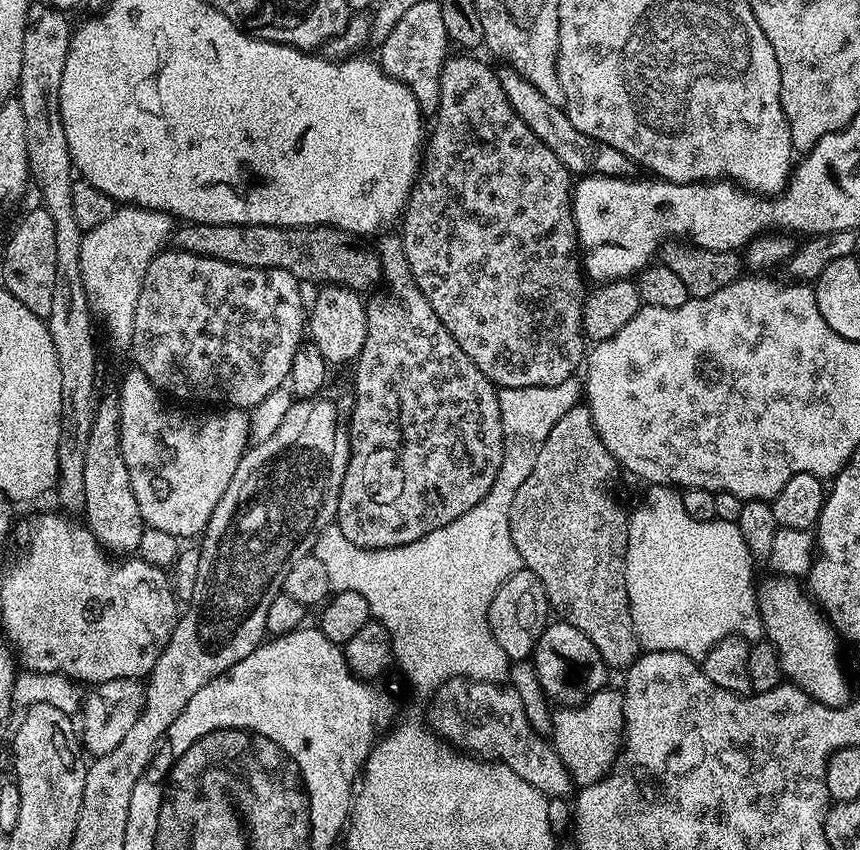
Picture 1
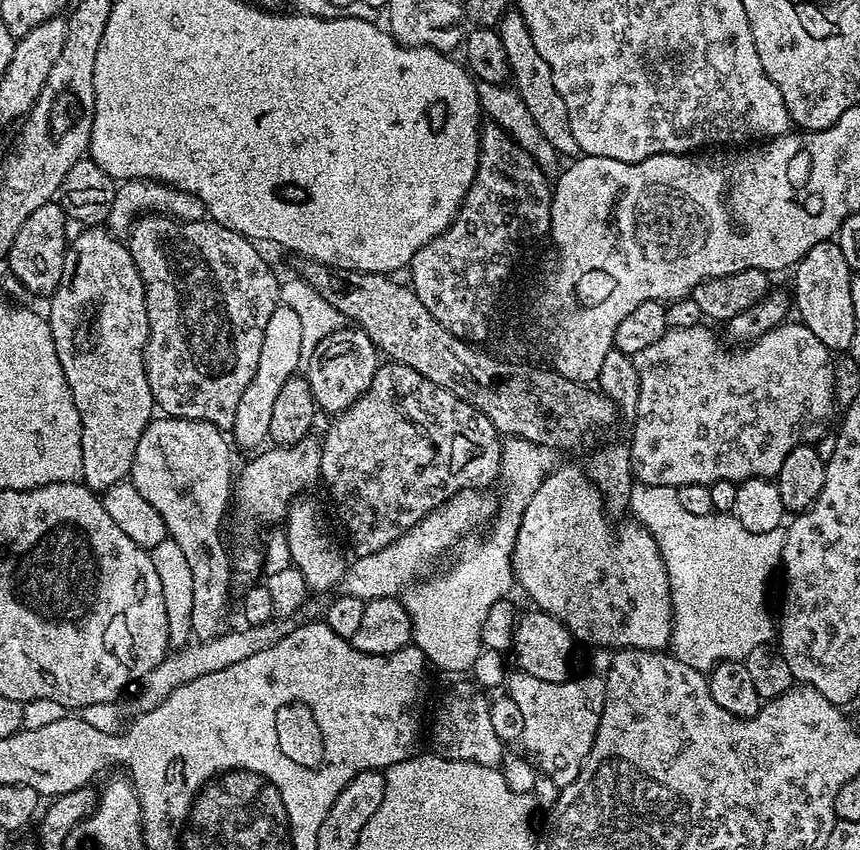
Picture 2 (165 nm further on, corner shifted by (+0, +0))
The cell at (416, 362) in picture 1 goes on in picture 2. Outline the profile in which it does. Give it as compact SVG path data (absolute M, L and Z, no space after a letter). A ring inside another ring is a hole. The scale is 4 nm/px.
M384 362L377 367L370 386L357 398L346 411L335 417L332 429L322 436L320 446L320 480L328 487L328 496L336 503L336 512L344 523L344 528L349 532L348 540L352 543L353 553L356 556L374 554L382 550L382 546L390 546L402 534L406 534L422 518L426 518L436 508L441 508L450 498L457 496L459 492L470 492L473 490L484 490L489 486L491 480L495 481L500 475L500 445L502 437L496 431L494 422L486 418L474 406L470 406L465 400L459 400L450 390L430 382L430 378L422 378L418 370L410 370L410 366L395 362Z

